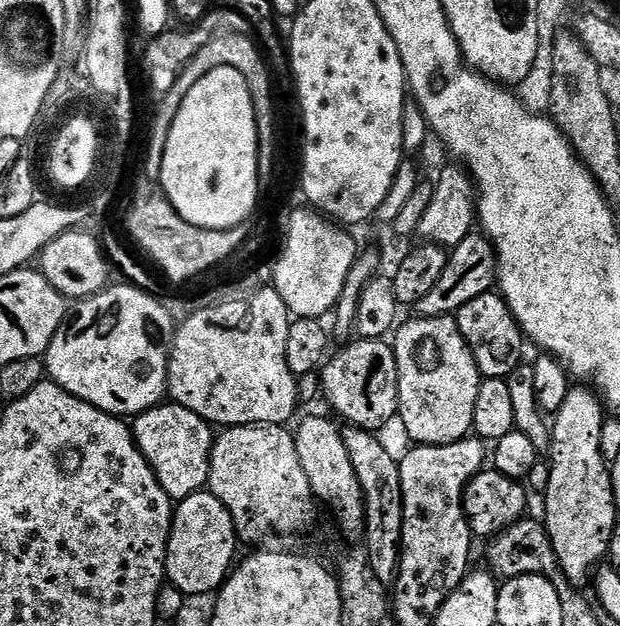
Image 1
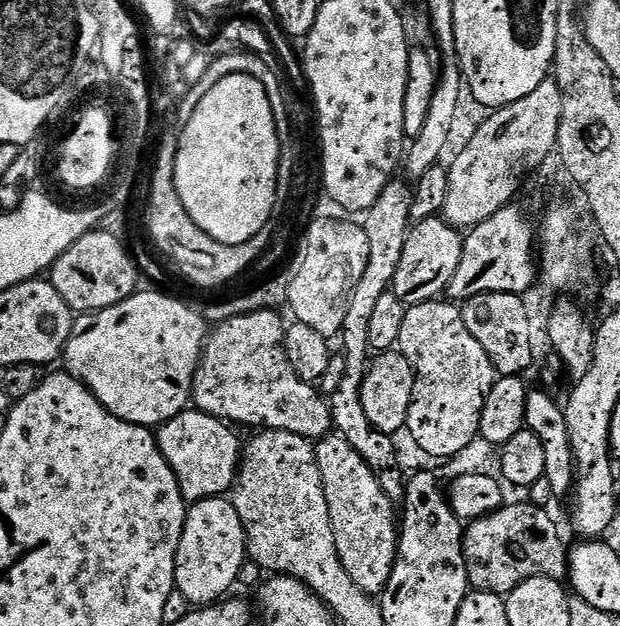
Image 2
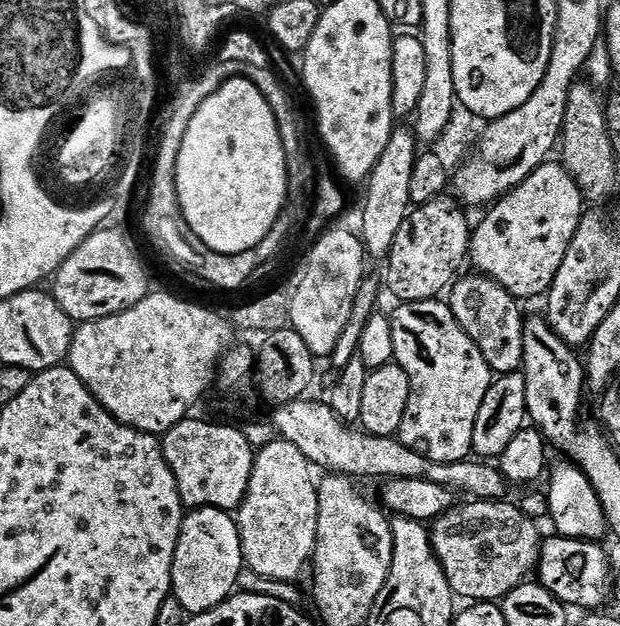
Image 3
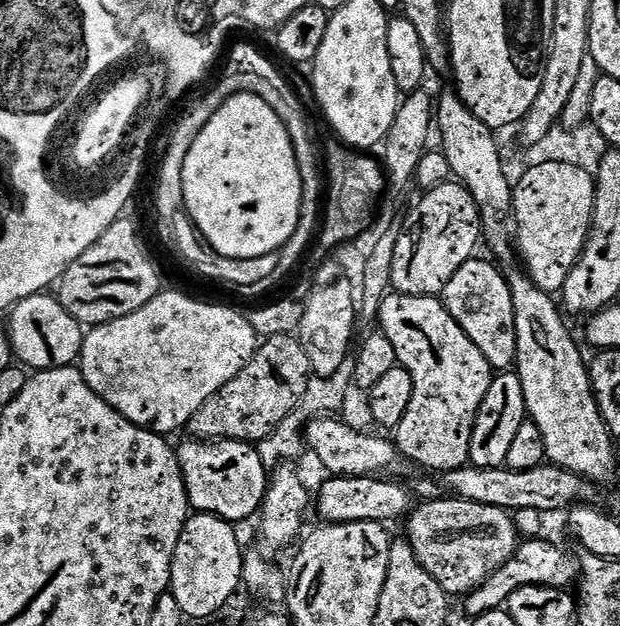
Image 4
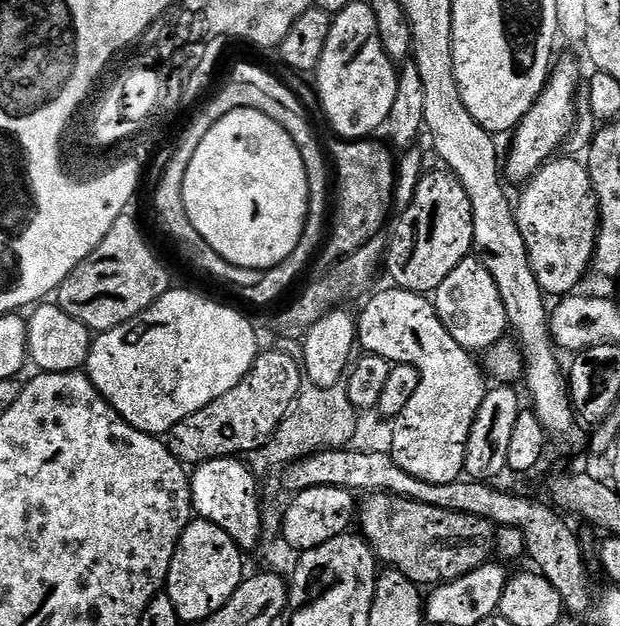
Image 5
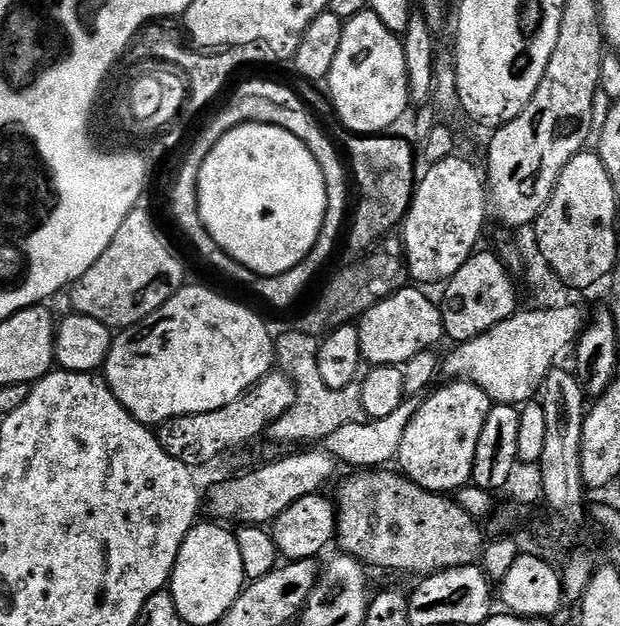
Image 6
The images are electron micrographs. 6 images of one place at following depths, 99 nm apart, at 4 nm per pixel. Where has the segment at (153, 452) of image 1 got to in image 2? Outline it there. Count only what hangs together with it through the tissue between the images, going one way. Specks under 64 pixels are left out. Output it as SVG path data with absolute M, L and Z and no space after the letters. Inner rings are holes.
M197 410L182 411L159 425L155 433L156 446L164 456L164 461L172 468L185 501L220 498L231 489L242 450L241 441L236 441L231 430L223 420Z

